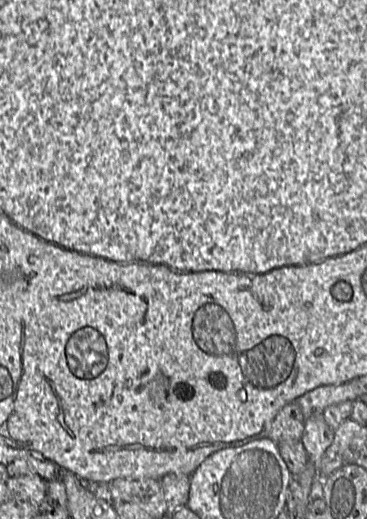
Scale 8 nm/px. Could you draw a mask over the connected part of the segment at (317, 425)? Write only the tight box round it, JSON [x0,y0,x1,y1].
[301,414,335,476]

